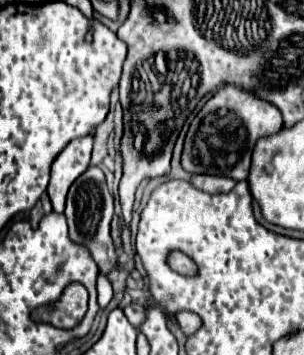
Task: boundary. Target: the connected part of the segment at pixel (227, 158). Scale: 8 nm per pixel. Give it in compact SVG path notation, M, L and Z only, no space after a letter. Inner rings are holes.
M224 85L216 95L212 95L206 105L192 119L188 133L184 137L182 149L182 169L196 175L220 175L234 181L244 181L250 169L250 155L254 143L260 137L272 135L282 129L280 111L256 97L252 91L238 85Z

